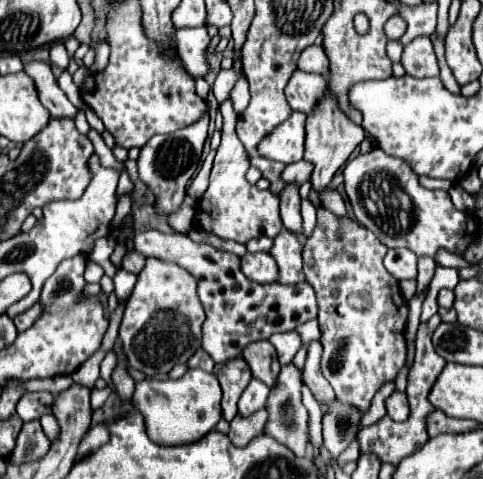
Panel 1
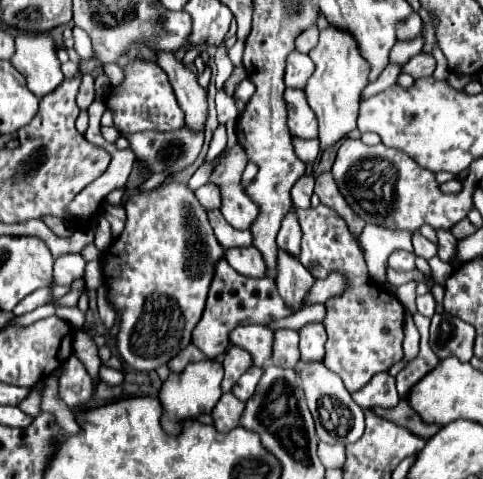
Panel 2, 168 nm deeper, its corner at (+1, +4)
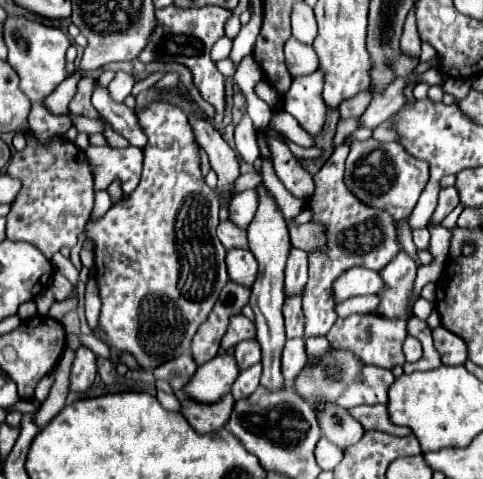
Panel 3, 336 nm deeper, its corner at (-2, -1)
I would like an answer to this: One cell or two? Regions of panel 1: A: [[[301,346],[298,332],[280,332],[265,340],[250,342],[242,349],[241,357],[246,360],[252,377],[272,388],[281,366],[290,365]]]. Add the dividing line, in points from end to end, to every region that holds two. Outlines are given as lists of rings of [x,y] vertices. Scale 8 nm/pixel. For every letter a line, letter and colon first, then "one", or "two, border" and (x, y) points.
A: two, border (267, 338), (274, 348), (277, 361), (281, 365)

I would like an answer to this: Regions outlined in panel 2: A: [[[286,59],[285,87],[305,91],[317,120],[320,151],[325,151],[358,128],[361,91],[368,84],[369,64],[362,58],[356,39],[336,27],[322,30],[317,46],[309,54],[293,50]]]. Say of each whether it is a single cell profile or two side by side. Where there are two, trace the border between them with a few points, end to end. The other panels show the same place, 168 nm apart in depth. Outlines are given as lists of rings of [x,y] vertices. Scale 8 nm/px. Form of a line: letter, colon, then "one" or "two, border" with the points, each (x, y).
A: two, border (308, 54), (314, 69), (306, 81), (304, 89)

